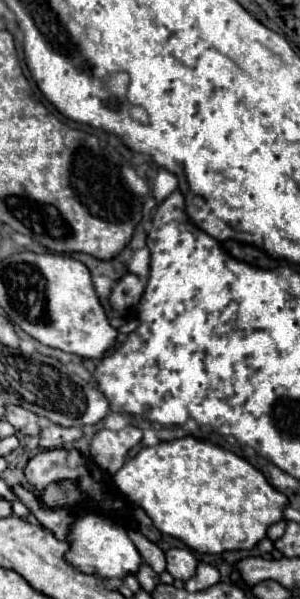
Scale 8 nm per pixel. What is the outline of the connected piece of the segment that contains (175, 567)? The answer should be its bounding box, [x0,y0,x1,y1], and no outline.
[166,547,198,581]

